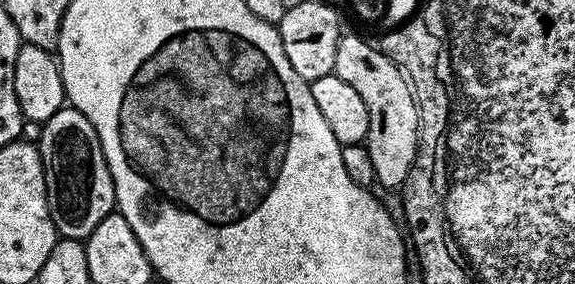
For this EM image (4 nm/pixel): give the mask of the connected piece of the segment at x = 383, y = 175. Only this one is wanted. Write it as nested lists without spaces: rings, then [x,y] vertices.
[[[340,36],[337,43],[335,76],[345,79],[369,107],[369,131],[365,142],[378,184],[399,189],[407,184],[419,150],[419,108],[410,84],[399,66],[385,56],[382,49],[363,37]]]

